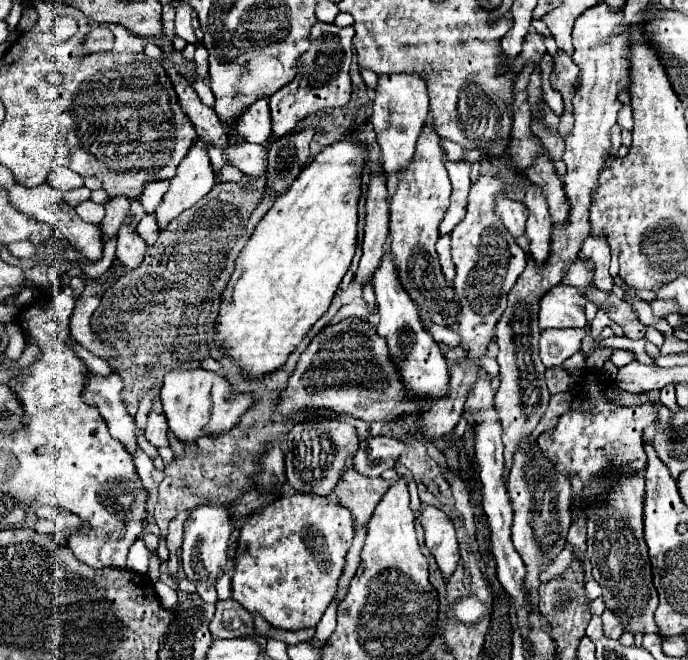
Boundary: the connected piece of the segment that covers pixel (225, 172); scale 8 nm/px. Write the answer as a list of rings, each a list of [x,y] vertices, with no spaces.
[[[231,165],[224,166],[221,170],[216,171],[215,175],[223,182],[239,182],[240,180],[241,183],[247,183],[249,180],[248,175]]]

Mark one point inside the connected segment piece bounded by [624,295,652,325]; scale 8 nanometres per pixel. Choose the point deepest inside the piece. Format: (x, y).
(643, 310)

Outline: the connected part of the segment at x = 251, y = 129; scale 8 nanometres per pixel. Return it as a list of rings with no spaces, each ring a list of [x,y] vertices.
[[[268,99],[254,101],[244,109],[244,113],[238,117],[232,135],[234,137],[244,137],[248,143],[264,143],[270,137],[272,131],[272,121],[270,121],[270,109],[268,109]]]

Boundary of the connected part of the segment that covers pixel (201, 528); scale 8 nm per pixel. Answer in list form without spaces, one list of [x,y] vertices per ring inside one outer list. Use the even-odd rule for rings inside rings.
[[[200,505],[196,509],[192,509],[188,521],[184,523],[184,541],[182,541],[182,569],[186,573],[186,577],[196,583],[198,587],[198,595],[208,601],[208,603],[216,603],[216,589],[214,583],[220,575],[226,573],[226,567],[230,563],[230,537],[232,537],[234,525],[228,517],[228,509],[226,505]]]

